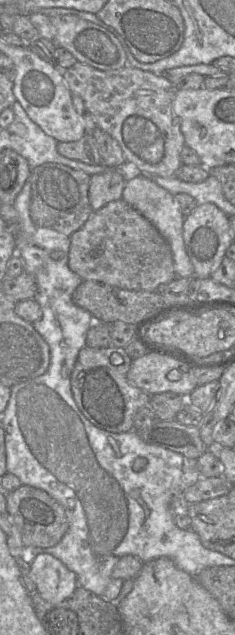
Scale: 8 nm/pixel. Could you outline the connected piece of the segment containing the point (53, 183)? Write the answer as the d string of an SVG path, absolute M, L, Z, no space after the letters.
M45 163L31 170L30 217L38 227L55 230L70 237L92 214L89 201L90 176L81 170Z

